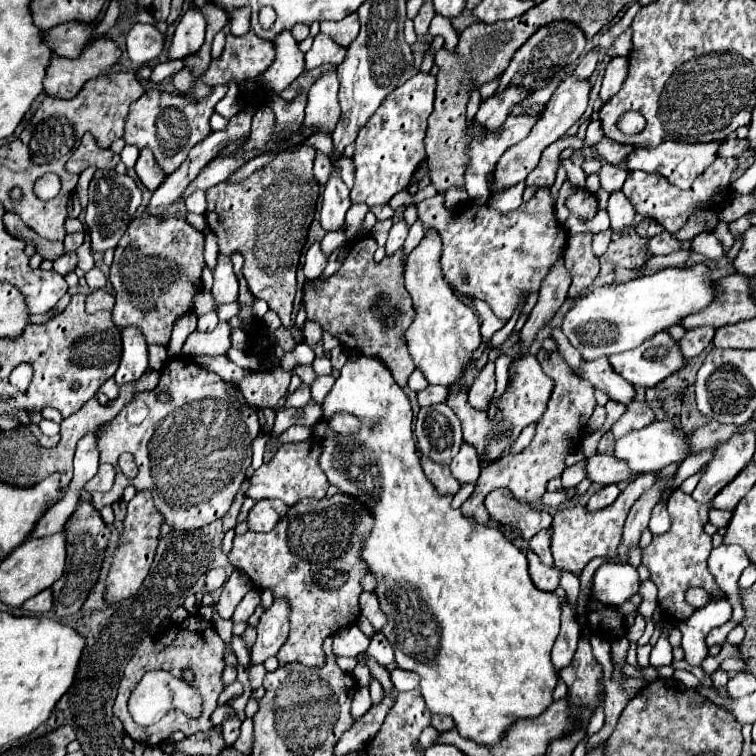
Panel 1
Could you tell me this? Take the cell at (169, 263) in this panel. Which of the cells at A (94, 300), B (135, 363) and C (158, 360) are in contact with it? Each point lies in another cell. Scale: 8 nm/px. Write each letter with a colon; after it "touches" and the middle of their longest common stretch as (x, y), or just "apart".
A: touches (115, 303)
B: touches (140, 332)
C: touches (157, 345)

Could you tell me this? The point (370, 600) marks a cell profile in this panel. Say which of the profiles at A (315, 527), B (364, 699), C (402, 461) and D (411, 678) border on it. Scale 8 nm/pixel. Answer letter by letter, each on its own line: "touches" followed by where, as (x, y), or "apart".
A: touches (358, 603)
B: apart
C: touches (380, 609)
D: apart

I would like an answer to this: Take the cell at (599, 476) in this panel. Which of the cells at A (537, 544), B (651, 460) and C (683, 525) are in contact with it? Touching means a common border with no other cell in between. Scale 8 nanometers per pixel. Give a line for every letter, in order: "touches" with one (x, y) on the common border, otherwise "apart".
A: apart
B: touches (624, 461)
C: apart

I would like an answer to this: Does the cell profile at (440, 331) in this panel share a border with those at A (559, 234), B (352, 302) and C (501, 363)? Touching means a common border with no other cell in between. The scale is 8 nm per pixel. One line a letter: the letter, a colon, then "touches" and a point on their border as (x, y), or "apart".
A: touches (440, 263)
B: touches (414, 311)
C: apart

